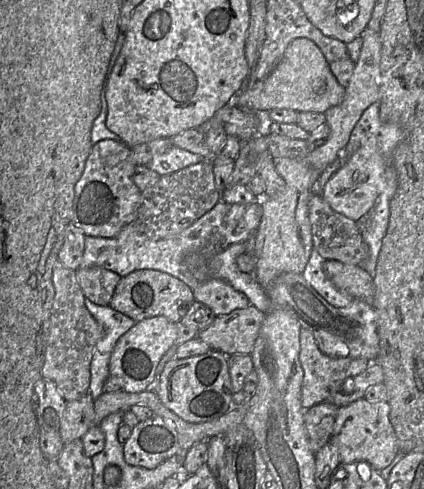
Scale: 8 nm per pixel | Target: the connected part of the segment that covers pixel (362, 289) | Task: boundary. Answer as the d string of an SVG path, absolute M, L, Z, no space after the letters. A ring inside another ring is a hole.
M326 259L323 269L332 283L353 299L372 304L374 297L373 277L362 267Z

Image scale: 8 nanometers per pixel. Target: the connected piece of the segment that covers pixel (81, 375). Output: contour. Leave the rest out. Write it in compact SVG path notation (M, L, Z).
M57 260L54 265L53 283L55 297L50 315L49 338L42 377L55 382L63 398L70 402L89 393L94 349L104 337L105 331L85 305L86 297L76 271L65 267Z

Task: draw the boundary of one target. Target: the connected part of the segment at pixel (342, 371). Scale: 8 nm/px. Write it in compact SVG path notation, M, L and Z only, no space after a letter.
M302 328L300 332L300 362L304 376L302 381L301 404L306 410L326 401L348 377L362 373L373 361L350 356L333 357L322 352L313 333Z

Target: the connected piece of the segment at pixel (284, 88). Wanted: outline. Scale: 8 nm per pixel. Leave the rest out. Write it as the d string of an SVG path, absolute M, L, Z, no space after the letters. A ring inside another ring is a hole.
M298 38L286 48L275 69L264 79L248 84L238 92L231 104L251 111L270 111L275 108L297 112L325 113L340 104L345 97L345 87L339 84L320 48L310 39Z

